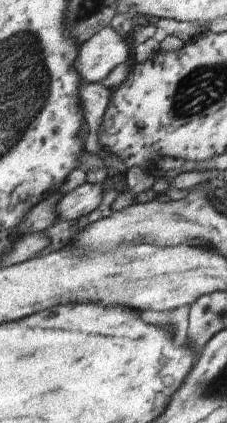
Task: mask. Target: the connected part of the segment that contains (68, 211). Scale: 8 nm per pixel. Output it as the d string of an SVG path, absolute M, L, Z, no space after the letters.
M86 182L81 187L73 189L69 194L59 196L59 205L55 209L59 220L77 220L98 209L103 197L101 184Z

